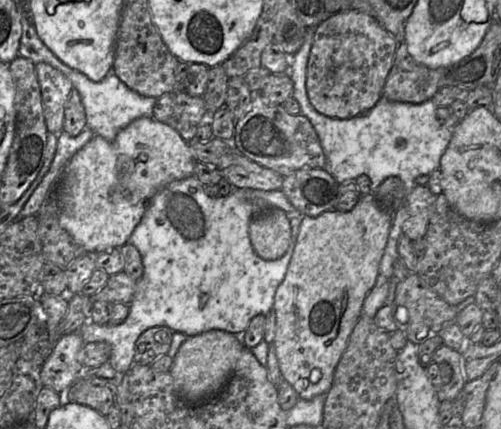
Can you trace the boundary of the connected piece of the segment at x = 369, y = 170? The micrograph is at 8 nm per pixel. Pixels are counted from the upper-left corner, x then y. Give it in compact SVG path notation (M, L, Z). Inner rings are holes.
M306 28L304 42L300 49L293 54L294 63L290 67L289 74L286 74L293 81L292 97L299 103L301 113L312 124L320 140L326 164L326 170L338 184L345 181L354 181L359 175L365 174L370 179L371 192L375 192L380 183L387 177L399 177L404 185L404 197L411 192L415 186L415 179L420 175L429 175L432 171L439 169L440 159L446 150L452 134L448 131L436 116L438 106L432 99L420 104L394 102L381 96L377 104L368 111L352 118L339 119L325 116L312 106L306 91L307 64L314 41L316 28Z

